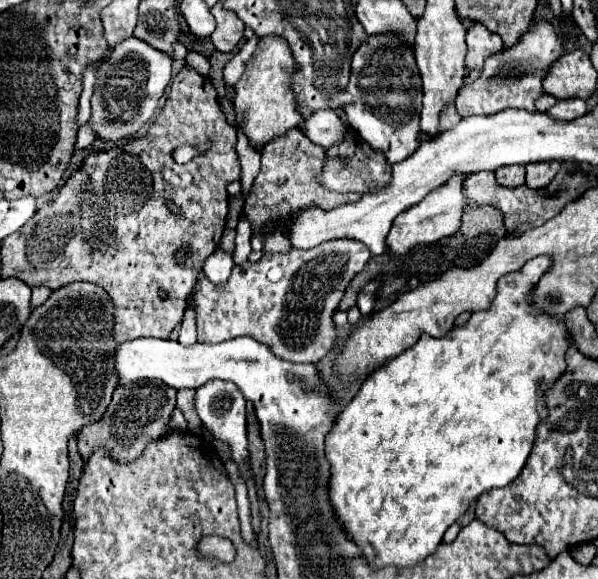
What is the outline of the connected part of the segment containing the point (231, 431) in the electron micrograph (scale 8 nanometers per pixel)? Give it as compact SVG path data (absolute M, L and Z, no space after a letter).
M212 379L206 385L202 385L202 387L196 389L194 407L196 407L196 413L202 419L204 427L212 431L214 439L222 439L222 441L230 443L230 447L232 447L232 459L240 465L240 471L246 477L248 497L250 497L250 503L252 503L252 527L254 527L254 533L258 535L258 499L256 499L256 487L250 481L250 473L246 471L246 463L244 463L244 457L248 453L246 451L248 449L248 441L246 441L246 399L242 397L240 389L234 383L222 381L222 379Z

